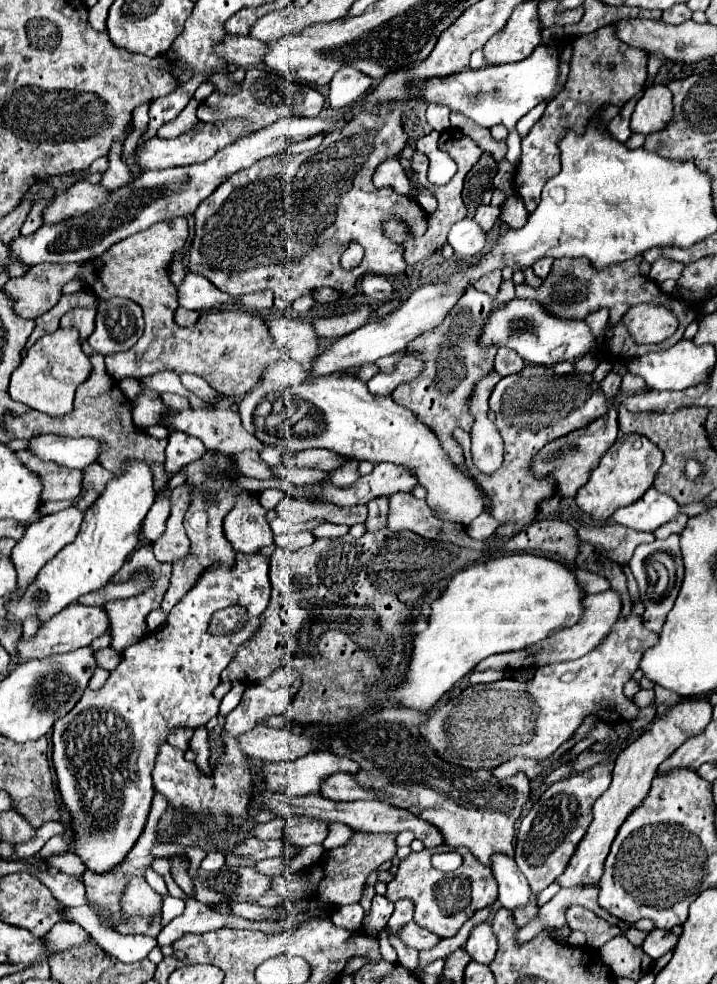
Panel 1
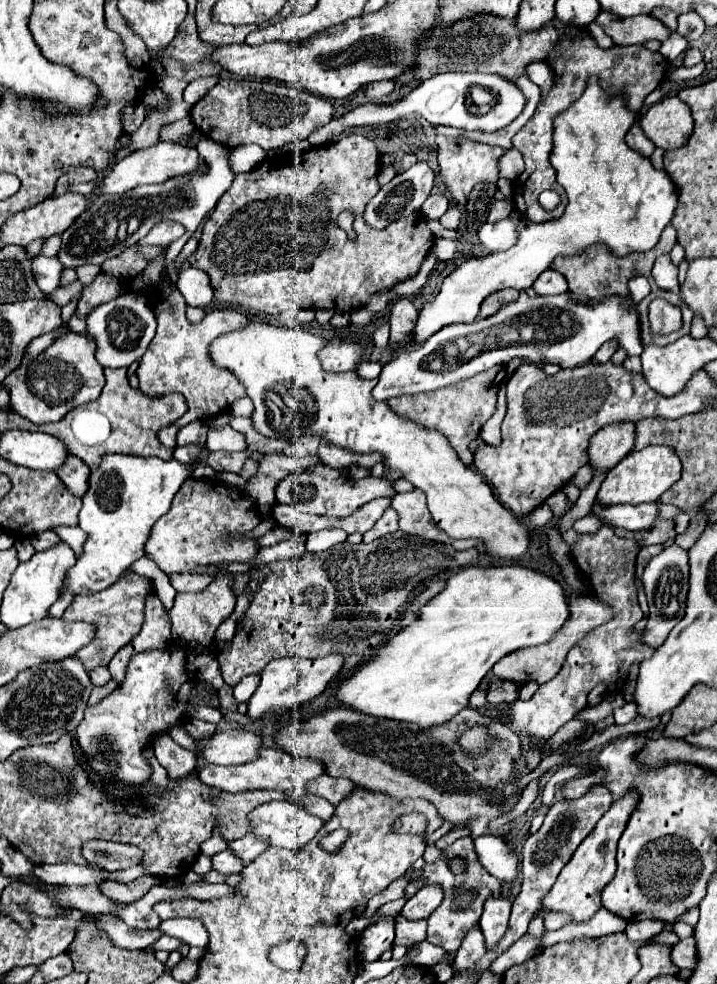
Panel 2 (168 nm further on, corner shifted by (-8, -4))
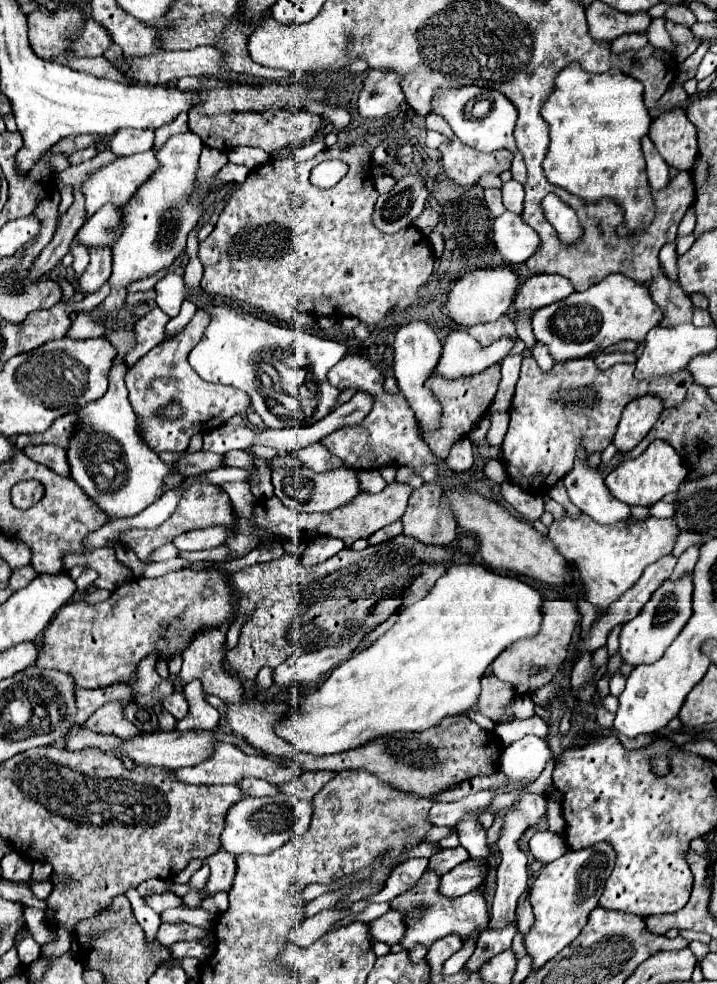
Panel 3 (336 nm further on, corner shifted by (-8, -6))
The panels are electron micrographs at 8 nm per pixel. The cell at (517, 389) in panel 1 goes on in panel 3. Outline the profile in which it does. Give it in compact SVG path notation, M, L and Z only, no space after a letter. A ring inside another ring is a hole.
M590 356L586 360L554 364L550 372L542 372L534 358L524 358L516 394L508 410L510 426L500 444L500 462L508 478L518 486L526 488L528 478L546 476L550 490L574 468L578 450L588 458L612 442L616 424L628 402L652 394L662 400L666 410L678 408L692 384L694 378L690 372L678 372L678 376L666 376L666 380L636 380L634 364L614 364L608 370L600 370Z

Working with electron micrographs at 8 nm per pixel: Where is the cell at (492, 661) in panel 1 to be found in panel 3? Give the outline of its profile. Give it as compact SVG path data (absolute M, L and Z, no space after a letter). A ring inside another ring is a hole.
M546 600L546 604L542 606L542 614L544 620L538 636L534 636L534 640L518 640L518 644L506 648L506 652L502 652L502 656L498 656L498 660L494 660L492 664L494 676L502 682L512 684L518 694L536 692L548 682L552 682L568 656L572 636L582 620L578 606L570 600ZM532 668L538 668L538 672L532 672Z

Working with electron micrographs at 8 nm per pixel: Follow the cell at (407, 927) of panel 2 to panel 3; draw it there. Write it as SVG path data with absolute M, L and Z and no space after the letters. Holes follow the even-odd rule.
M388 910L384 916L372 922L372 936L388 946L402 942L406 934L406 916L398 910Z

